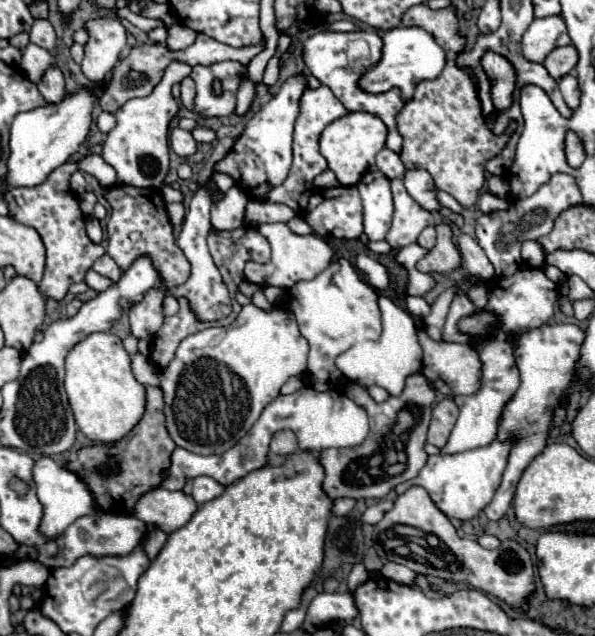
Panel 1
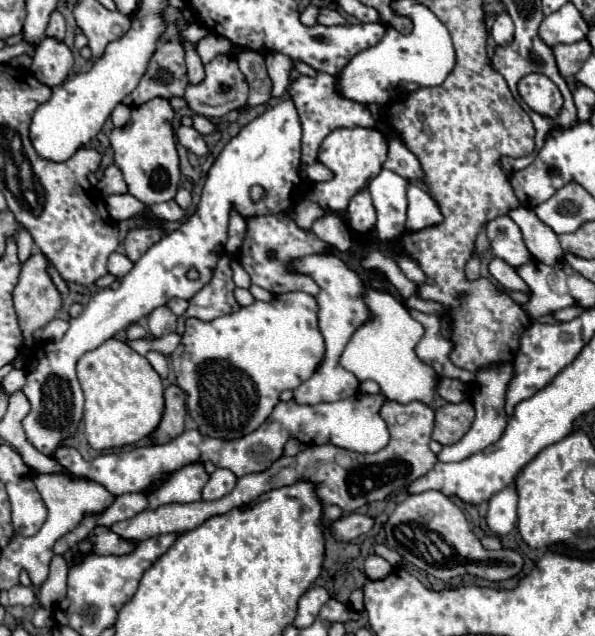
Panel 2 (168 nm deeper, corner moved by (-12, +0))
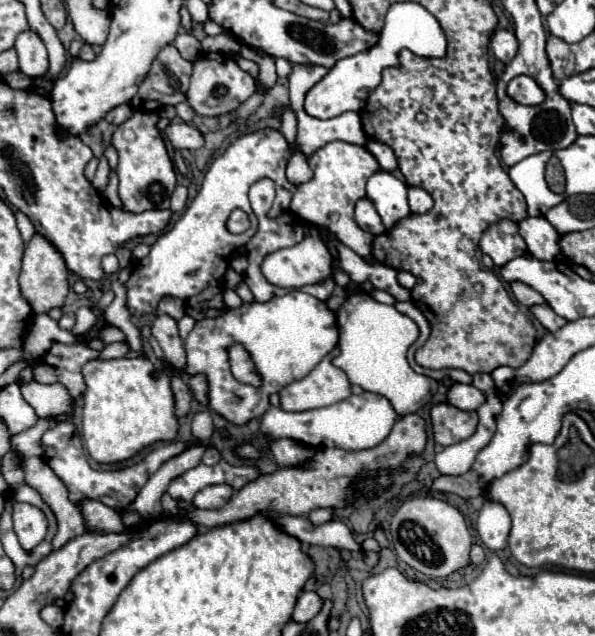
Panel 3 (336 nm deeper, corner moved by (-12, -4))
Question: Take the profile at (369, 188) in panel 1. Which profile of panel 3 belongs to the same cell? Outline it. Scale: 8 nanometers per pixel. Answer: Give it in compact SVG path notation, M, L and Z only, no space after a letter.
M376 171L368 179L366 197L374 203L386 229L392 229L400 219L410 215L406 191L408 191L408 185L396 179L388 171Z

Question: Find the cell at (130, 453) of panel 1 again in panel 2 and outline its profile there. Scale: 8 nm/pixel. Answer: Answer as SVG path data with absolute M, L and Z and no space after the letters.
M168 385L164 391L166 409L158 429L152 433L154 443L166 443L184 431L186 421L186 393L178 385Z

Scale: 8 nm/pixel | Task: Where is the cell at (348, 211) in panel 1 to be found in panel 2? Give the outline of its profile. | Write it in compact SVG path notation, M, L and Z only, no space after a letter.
M366 189L358 191L352 197L352 201L348 205L348 211L342 215L342 219L356 233L370 233L374 229L374 225L376 225L376 209L374 209L370 193Z

